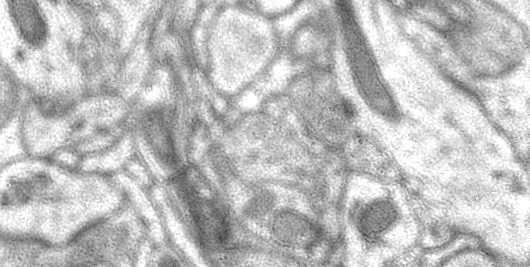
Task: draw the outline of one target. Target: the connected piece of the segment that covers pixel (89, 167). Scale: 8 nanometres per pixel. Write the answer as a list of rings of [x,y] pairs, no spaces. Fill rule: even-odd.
[[[128,129],[110,149],[81,156],[77,171],[84,174],[113,174],[123,170],[133,158],[135,142],[131,129]]]

